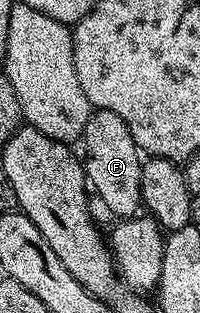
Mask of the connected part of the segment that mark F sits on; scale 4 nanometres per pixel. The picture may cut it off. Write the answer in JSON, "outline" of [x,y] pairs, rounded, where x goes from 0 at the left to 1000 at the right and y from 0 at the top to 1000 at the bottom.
{"outline":[[[490,348],[450,358],[445,390],[425,409],[415,466],[445,505],[420,505],[425,559],[460,613],[570,681],[570,696],[660,693],[710,665],[705,649],[705,534],[715,492],[685,473],[635,393],[570,367],[560,355]]]}

